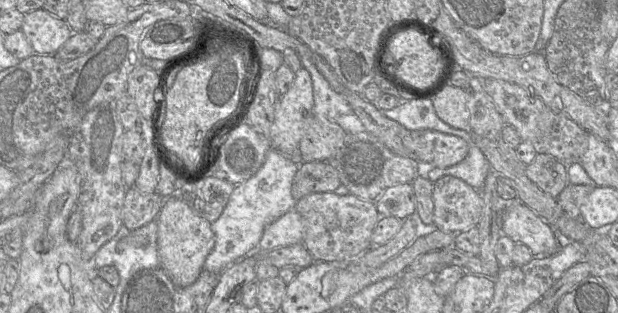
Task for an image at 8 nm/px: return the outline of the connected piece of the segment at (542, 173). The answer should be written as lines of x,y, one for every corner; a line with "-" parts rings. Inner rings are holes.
538,153
524,173
539,189
557,198
569,184
566,164
547,153

